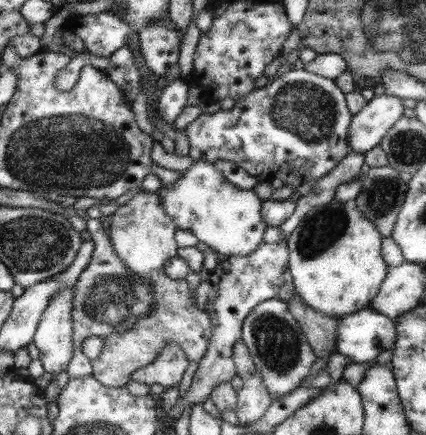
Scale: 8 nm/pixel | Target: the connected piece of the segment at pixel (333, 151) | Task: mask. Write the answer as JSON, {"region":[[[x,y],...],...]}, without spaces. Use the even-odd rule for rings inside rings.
{"region":[[[293,68],[272,77],[257,91],[235,100],[234,106],[228,111],[219,110],[212,115],[201,113],[185,127],[183,133],[187,137],[188,155],[192,161],[232,161],[256,181],[281,179],[283,185],[292,187],[295,193],[302,196],[316,179],[331,171],[343,157],[348,156],[350,148],[346,139],[352,121],[353,113],[346,106],[345,93],[334,80],[315,75],[304,68]]]}

